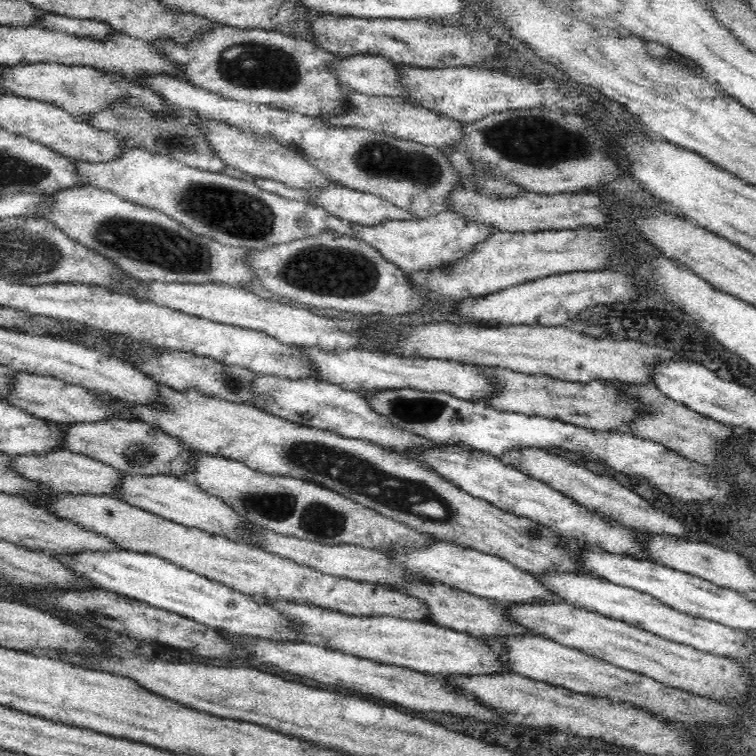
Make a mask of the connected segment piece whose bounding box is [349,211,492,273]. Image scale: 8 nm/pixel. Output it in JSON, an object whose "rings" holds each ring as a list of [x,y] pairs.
{"rings":[[[446,211],[434,213],[424,218],[412,218],[410,220],[388,219],[375,225],[350,223],[349,227],[353,232],[353,236],[375,248],[388,262],[401,267],[404,273],[406,271],[415,271],[428,267],[449,265],[456,259],[463,257],[474,244],[478,244],[486,239],[488,233],[492,230],[490,226],[484,226],[477,222],[468,222],[467,220],[463,220],[455,212]]]}

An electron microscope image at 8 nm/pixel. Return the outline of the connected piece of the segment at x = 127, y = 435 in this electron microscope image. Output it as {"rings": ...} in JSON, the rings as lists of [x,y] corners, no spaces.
{"rings":[[[110,418],[110,420],[57,423],[57,430],[60,431],[62,449],[90,456],[122,473],[163,474],[182,478],[183,472],[189,467],[187,454],[190,454],[190,451],[186,453],[188,446],[180,443],[176,437],[170,437],[162,433],[159,428],[152,428],[143,422]]]}

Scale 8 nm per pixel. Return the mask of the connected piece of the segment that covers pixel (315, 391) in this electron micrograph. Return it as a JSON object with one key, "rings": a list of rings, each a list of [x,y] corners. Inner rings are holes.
{"rings":[[[258,374],[252,380],[252,406],[260,411],[312,428],[335,432],[350,439],[363,439],[386,449],[410,450],[416,446],[430,446],[432,441],[394,428],[384,417],[376,415],[359,393],[346,391],[336,384],[316,377],[280,377]]]}

